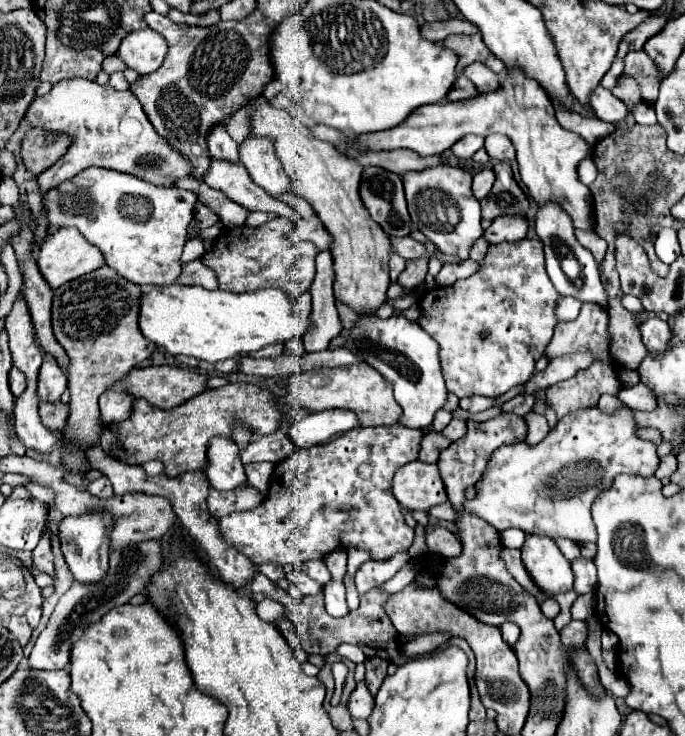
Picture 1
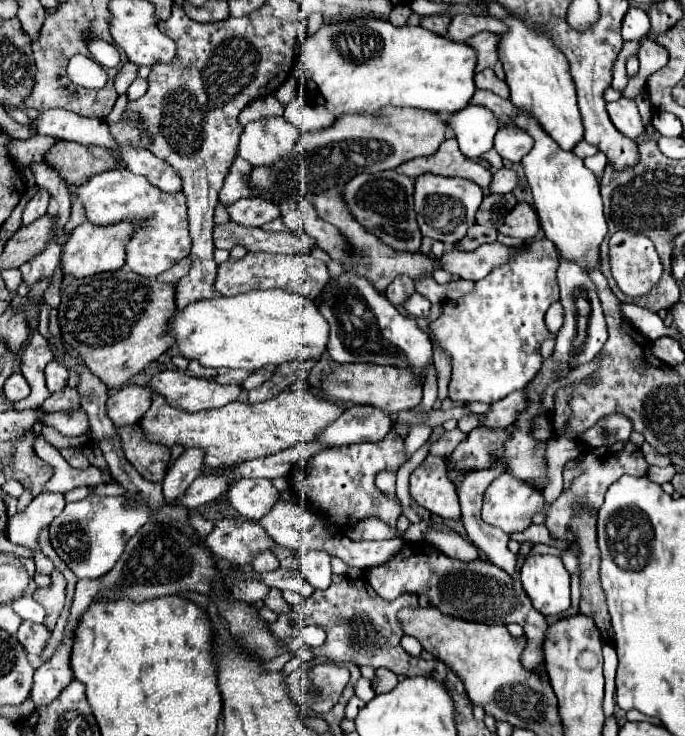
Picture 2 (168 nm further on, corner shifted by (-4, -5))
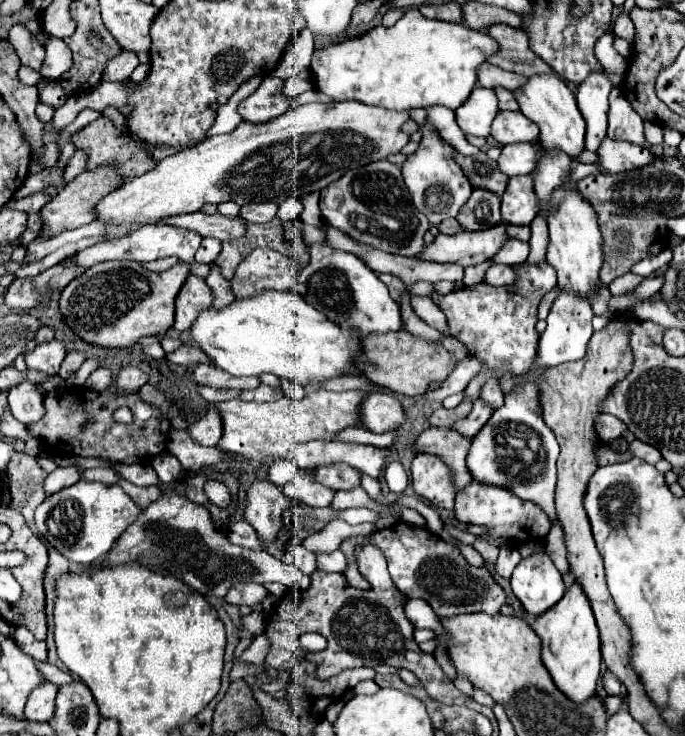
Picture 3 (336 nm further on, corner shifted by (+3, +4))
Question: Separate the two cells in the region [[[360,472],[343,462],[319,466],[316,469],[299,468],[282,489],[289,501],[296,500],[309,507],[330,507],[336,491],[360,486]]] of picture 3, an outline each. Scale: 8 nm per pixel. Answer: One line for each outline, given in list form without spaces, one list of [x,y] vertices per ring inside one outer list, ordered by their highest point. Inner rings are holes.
[[[343,462],[316,468],[316,480],[333,491],[350,490],[360,486],[360,472]]]
[[[299,468],[291,481],[284,486],[285,487],[282,489],[282,493],[289,498],[289,501],[296,500],[300,503],[304,503],[304,505],[315,508],[330,507],[336,493],[333,489],[328,489],[328,487],[320,485],[317,482],[316,469]]]

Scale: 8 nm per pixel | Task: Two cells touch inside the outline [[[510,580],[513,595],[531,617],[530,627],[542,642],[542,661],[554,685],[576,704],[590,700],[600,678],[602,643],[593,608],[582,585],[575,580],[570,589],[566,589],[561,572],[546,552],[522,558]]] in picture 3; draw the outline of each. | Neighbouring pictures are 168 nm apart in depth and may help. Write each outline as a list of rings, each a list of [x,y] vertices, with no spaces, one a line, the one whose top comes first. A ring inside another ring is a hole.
[[[546,552],[522,558],[510,577],[513,595],[531,619],[546,613],[563,598],[566,588],[560,571]]]
[[[575,580],[556,605],[532,619],[530,627],[542,642],[542,661],[556,688],[576,704],[590,700],[600,678],[602,643],[593,608],[582,585]]]

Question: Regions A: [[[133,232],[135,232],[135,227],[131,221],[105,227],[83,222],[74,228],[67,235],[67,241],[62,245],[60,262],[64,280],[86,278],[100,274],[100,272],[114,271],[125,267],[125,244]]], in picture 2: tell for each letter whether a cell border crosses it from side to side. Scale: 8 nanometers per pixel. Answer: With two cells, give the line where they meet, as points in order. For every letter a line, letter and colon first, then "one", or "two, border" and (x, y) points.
A: one

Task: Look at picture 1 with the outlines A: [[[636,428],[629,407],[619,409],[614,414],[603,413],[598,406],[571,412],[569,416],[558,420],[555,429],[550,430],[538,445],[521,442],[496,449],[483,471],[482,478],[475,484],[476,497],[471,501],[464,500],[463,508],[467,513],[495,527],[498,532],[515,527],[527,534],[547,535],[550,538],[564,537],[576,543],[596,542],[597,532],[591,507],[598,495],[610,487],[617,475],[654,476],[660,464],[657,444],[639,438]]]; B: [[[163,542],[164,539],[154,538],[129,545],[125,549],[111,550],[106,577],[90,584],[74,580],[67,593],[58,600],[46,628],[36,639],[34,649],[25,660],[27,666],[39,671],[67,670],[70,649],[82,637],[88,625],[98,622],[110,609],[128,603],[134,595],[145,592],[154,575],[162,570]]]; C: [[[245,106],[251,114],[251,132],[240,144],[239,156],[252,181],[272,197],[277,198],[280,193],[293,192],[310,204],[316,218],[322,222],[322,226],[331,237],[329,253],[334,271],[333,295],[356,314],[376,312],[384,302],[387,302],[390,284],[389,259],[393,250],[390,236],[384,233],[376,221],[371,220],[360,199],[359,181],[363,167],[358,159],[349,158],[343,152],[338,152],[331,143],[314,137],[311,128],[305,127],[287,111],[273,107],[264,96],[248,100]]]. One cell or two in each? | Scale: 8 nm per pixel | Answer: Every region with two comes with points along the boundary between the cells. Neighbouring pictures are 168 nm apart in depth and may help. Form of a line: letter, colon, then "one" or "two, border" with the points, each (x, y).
A: one
B: one
C: two, border (250, 134), (267, 136), (273, 141), (275, 153), (285, 175), (289, 179), (292, 191)

